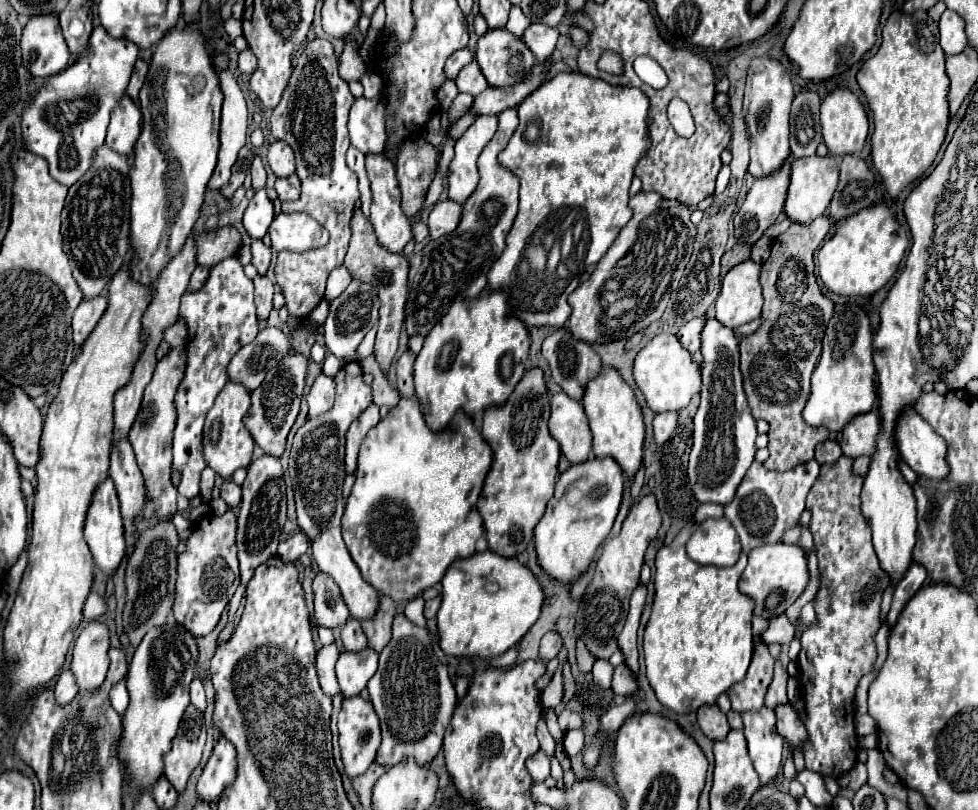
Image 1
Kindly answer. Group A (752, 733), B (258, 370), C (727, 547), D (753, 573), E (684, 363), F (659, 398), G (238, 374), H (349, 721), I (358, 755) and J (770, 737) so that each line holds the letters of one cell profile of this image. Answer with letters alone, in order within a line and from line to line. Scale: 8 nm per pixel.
A J
B G
C
D
E F
H I

